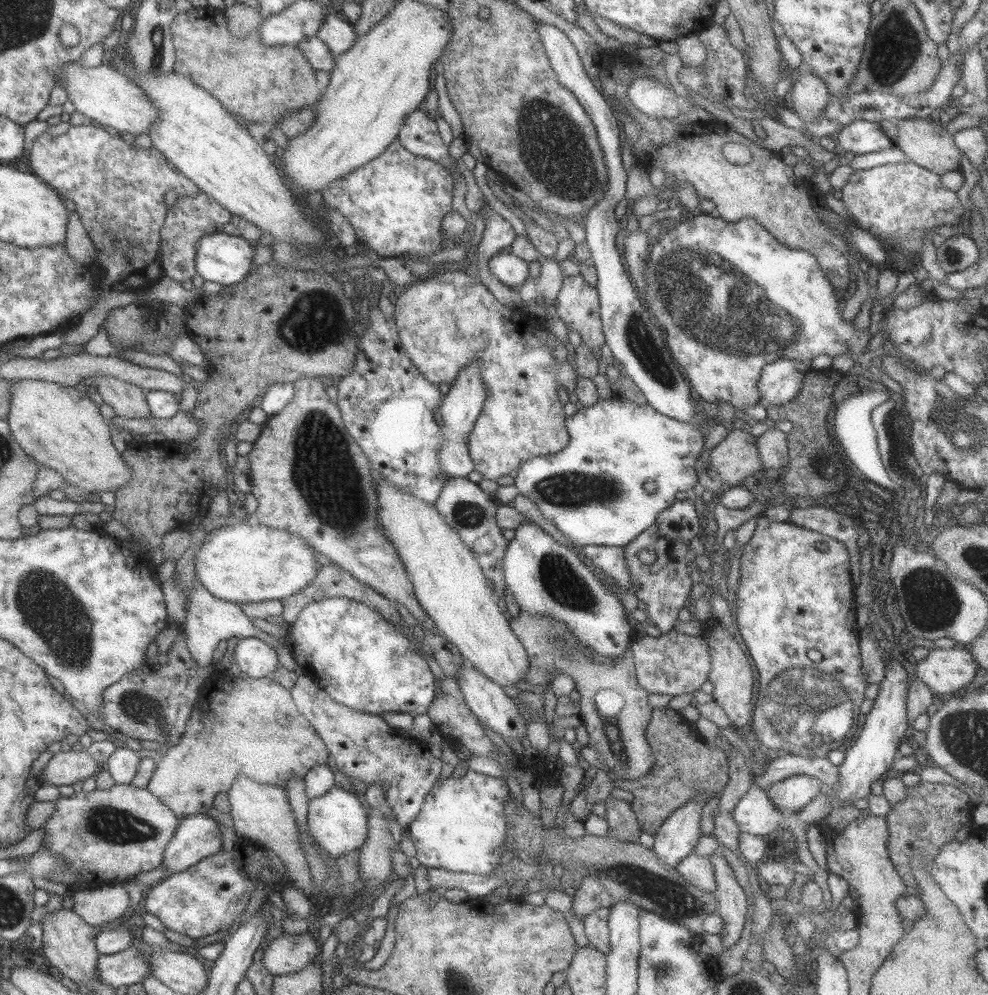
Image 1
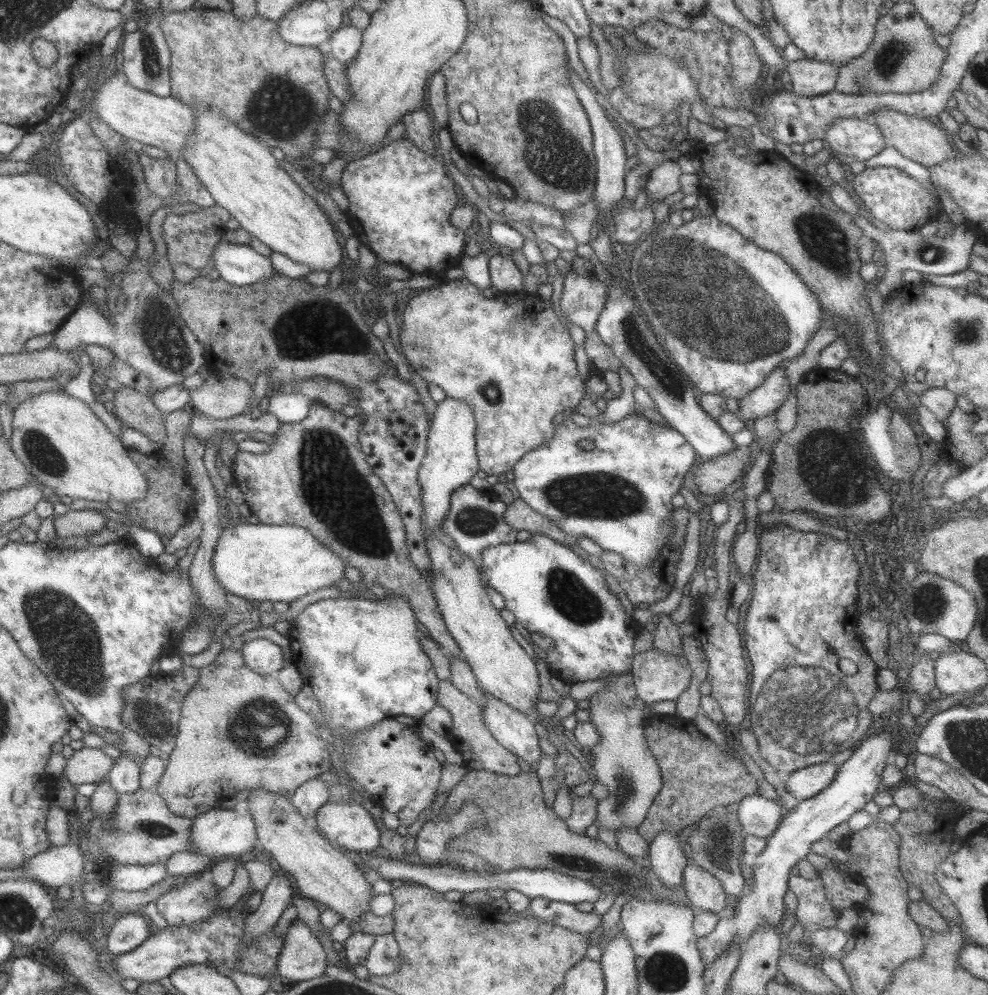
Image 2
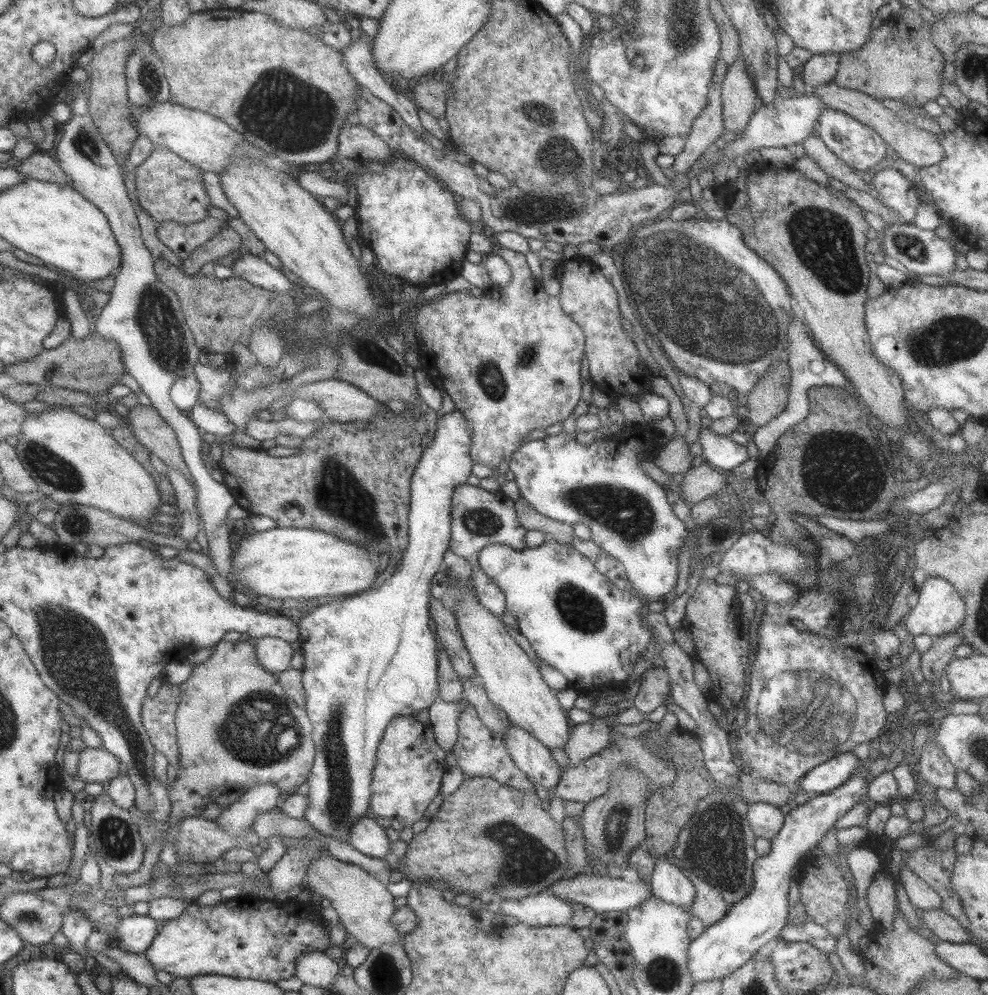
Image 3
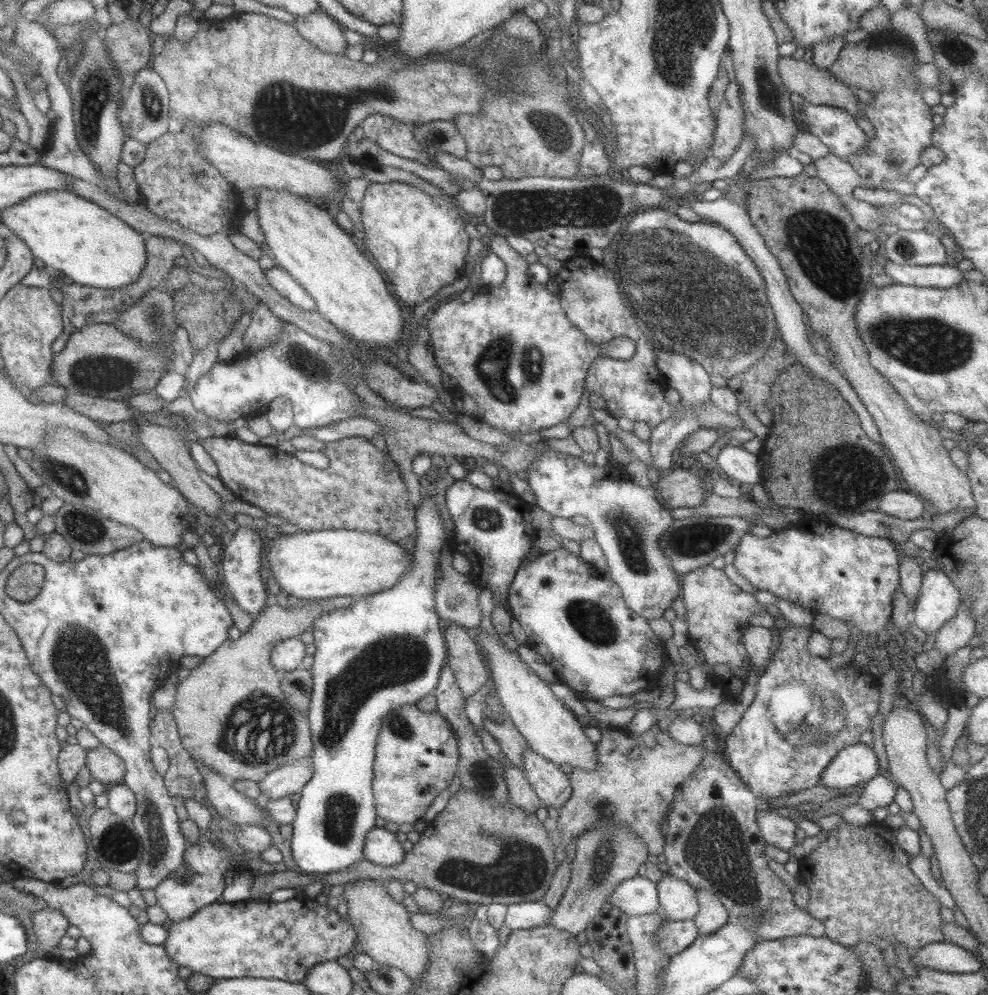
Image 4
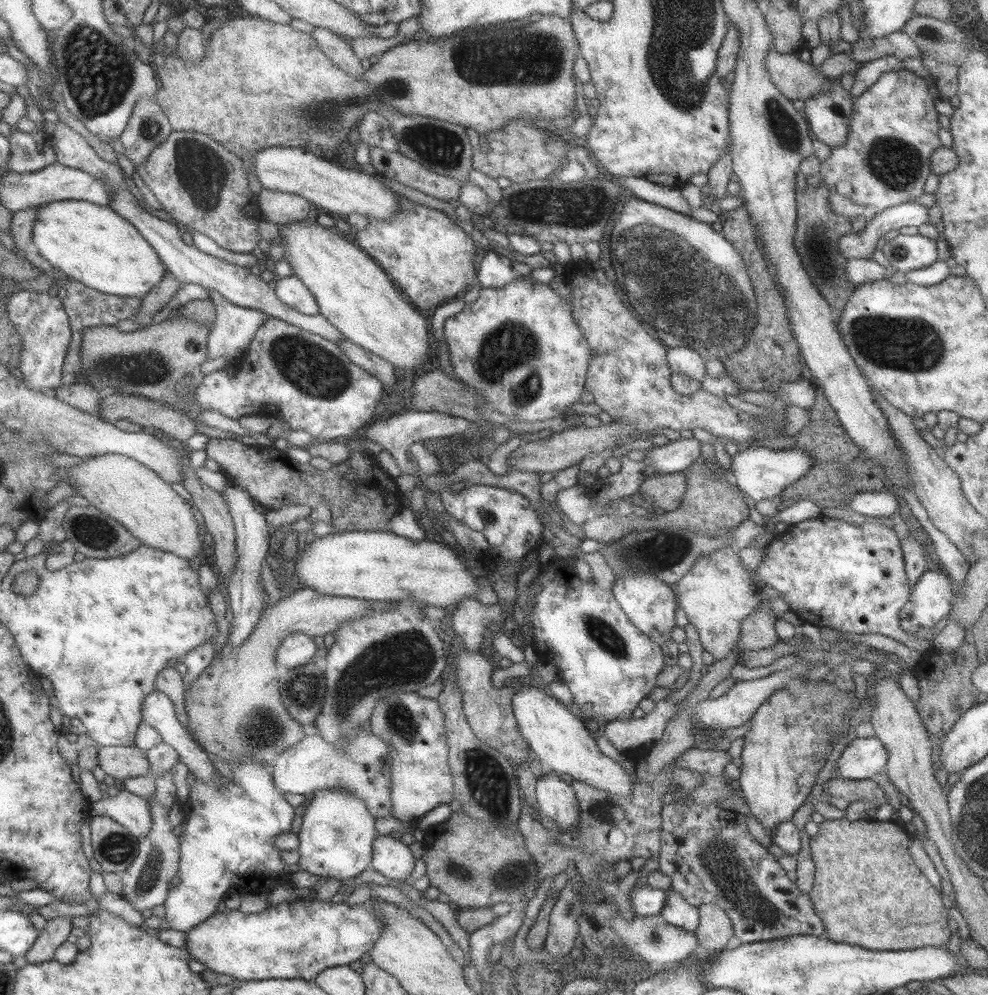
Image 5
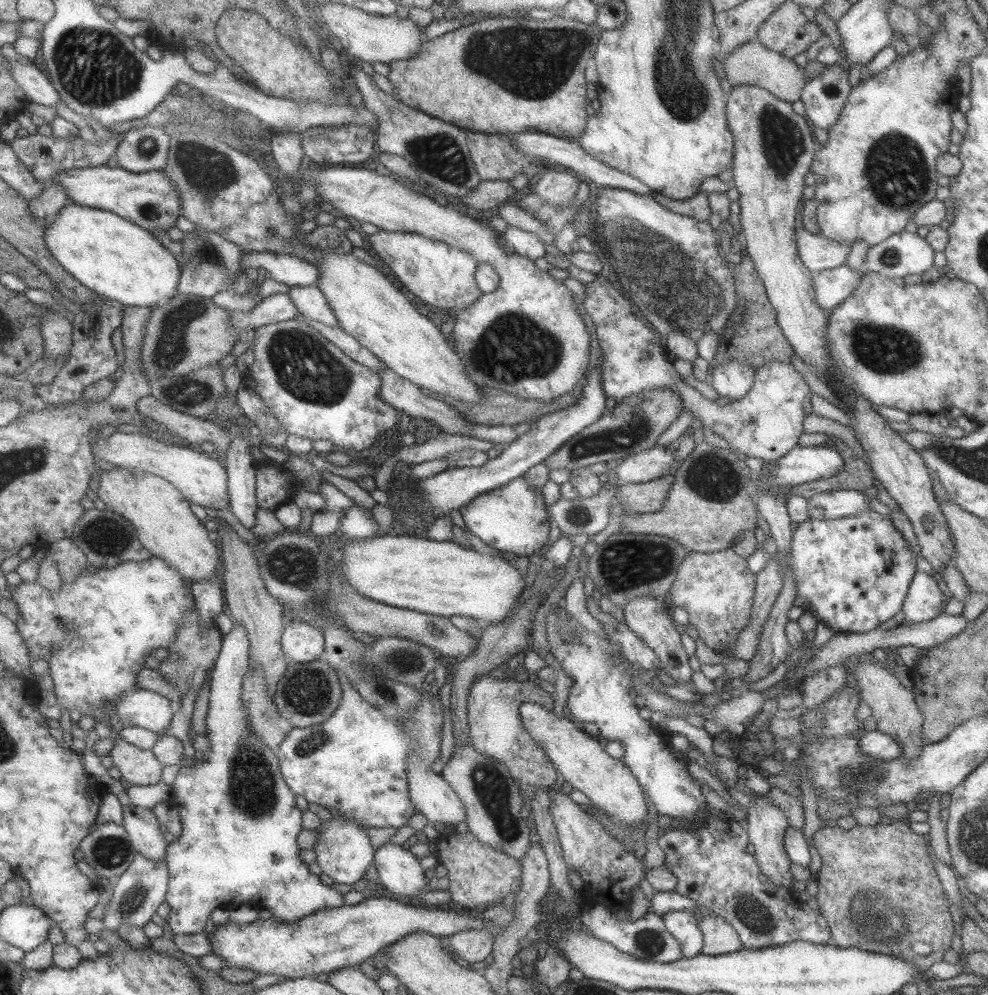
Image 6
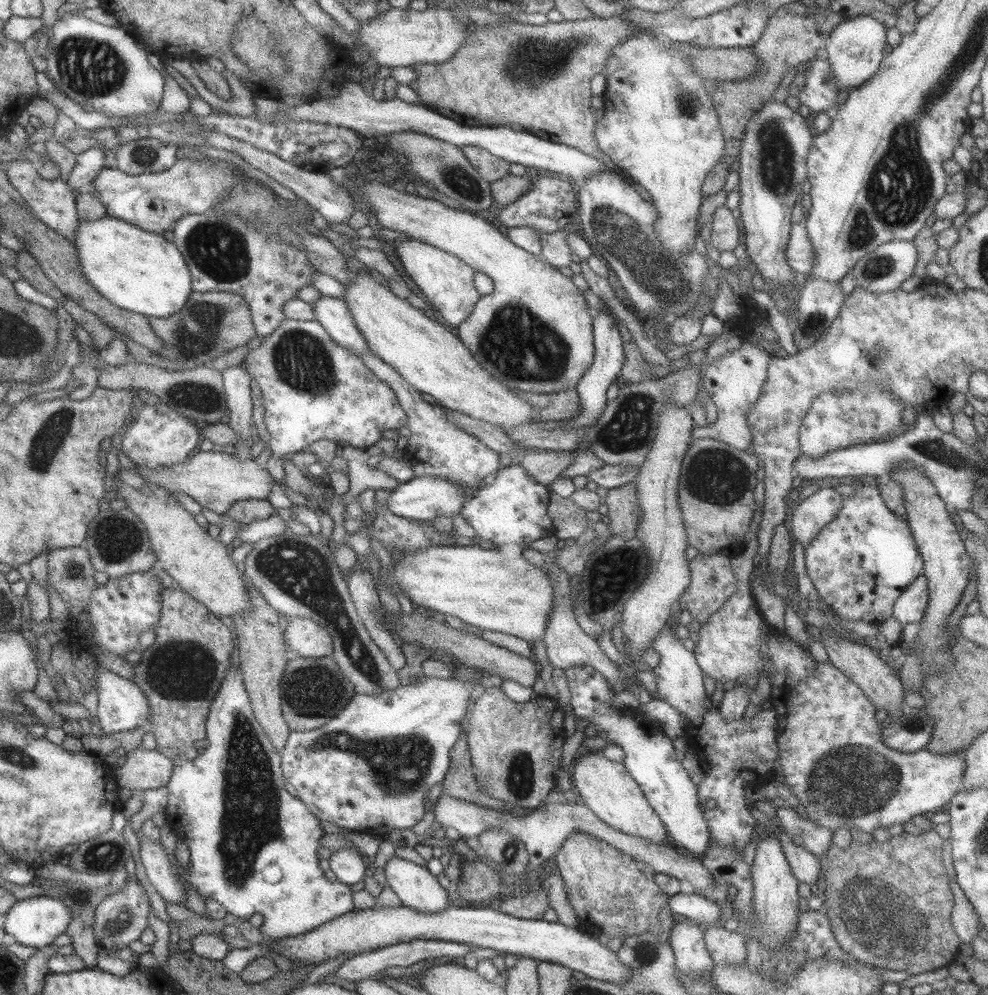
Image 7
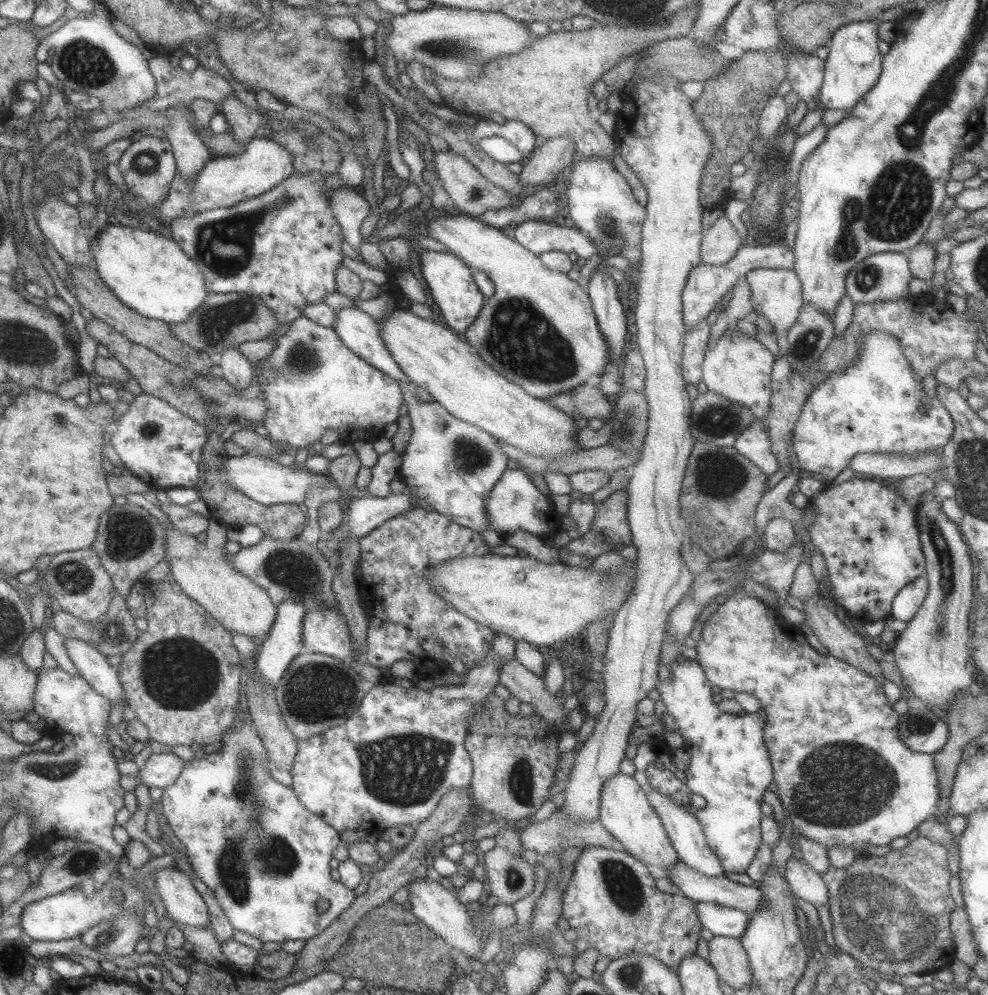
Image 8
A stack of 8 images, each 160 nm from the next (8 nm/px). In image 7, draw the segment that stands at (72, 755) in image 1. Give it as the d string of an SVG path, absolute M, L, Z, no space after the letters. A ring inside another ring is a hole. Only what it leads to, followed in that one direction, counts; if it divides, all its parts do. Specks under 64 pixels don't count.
M142 746L126 752L126 758L119 767L114 767L112 775L117 786L130 791L149 788L151 791L165 786L172 773L172 759L155 749Z

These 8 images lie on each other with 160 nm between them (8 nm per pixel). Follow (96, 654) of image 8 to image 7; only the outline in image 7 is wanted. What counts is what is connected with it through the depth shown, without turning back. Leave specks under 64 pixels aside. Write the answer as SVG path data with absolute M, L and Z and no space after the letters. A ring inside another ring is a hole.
M104 669L95 675L93 685L97 688L96 716L103 734L129 731L150 722L150 708L145 693L132 681Z

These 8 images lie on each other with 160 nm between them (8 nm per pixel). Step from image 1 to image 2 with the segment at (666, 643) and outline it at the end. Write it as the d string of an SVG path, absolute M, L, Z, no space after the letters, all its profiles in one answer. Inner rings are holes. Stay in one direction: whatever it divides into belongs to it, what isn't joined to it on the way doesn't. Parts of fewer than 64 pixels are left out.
M655 647L633 655L631 668L636 695L645 703L659 702L660 700L674 700L689 686L691 668L684 655L670 655L658 651Z

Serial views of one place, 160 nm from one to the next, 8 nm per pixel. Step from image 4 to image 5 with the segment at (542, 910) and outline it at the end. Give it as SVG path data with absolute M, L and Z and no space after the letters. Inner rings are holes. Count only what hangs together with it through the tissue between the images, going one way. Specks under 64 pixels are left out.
M514 905L507 912L495 918L489 924L482 926L479 930L469 933L468 945L471 952L471 965L479 972L487 971L487 954L494 943L503 943L510 936L514 936L523 924L525 918L525 906Z

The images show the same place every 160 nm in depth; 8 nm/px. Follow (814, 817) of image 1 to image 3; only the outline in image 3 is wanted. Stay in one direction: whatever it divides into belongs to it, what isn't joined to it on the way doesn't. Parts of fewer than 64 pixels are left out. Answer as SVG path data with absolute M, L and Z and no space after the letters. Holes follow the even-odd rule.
M754 802L747 805L746 819L755 837L771 840L781 830L784 816L772 804Z

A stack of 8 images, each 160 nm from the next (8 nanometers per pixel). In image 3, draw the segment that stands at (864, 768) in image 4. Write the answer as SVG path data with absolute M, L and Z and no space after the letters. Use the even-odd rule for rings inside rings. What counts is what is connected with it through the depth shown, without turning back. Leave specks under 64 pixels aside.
M843 751L805 773L797 785L809 795L825 794L837 788L861 763L852 751Z

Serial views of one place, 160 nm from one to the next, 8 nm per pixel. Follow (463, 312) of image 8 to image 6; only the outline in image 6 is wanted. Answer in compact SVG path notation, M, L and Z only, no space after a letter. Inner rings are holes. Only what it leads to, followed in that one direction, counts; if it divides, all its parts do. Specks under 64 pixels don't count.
M379 229L376 233L366 235L369 248L375 252L377 260L385 270L391 270L393 276L405 287L407 292L417 296L419 300L431 306L441 308L443 312L454 315L459 309L471 305L482 294L474 279L474 272L478 265L477 259L467 251L448 245L442 240L432 239L416 232L395 231L389 232Z

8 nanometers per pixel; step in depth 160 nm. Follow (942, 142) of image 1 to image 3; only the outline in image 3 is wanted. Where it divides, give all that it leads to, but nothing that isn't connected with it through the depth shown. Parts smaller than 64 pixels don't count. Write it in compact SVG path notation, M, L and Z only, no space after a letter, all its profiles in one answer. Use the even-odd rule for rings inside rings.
M833 80L823 86L818 86L812 94L817 95L827 107L844 112L861 122L861 124L872 128L885 141L885 144L896 152L897 157L906 163L921 168L932 166L942 161L944 150L939 144L938 135L928 130L914 127L913 123L900 119L897 115L894 115L893 111L883 107L872 96L858 90L849 90L836 86Z

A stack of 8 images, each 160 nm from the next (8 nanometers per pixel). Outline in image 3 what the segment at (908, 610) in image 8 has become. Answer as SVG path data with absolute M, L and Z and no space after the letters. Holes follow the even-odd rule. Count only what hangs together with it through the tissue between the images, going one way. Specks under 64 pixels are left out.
M937 576L926 577L922 586L918 591L917 603L903 618L900 623L900 632L907 636L919 636L919 634L927 634L927 636L941 637L943 635L949 635L951 633L957 633L960 630L961 623L965 616L965 603L962 596L953 588L951 583Z

